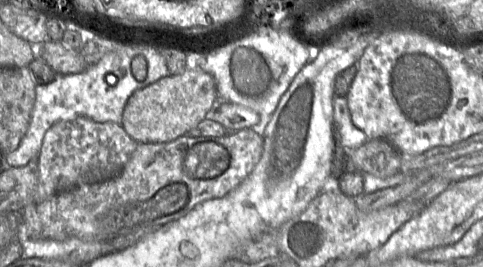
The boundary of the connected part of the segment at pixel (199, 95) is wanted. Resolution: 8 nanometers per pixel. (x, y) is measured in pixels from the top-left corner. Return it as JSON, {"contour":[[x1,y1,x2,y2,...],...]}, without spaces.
{"contour":[[185,69,181,74,166,76,135,91,124,107,121,127,137,143,174,141,207,118,217,102,214,78,199,69]]}

